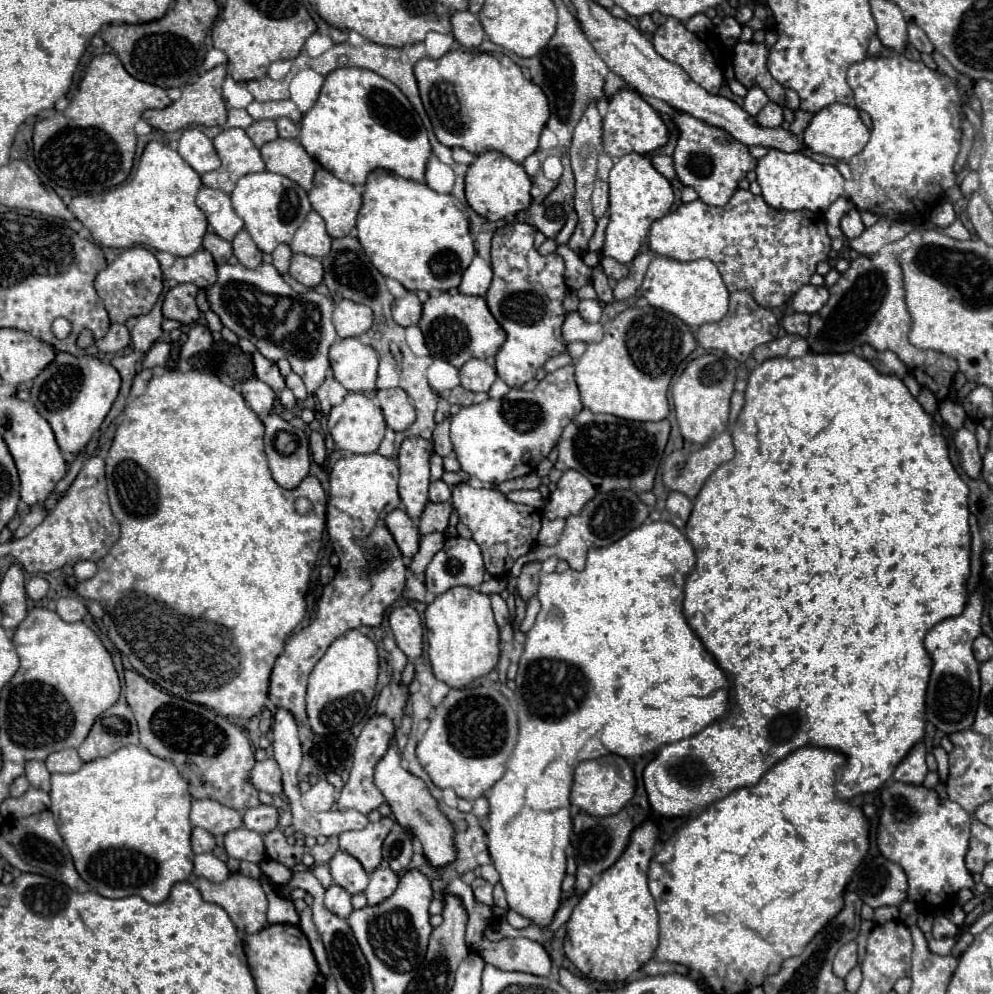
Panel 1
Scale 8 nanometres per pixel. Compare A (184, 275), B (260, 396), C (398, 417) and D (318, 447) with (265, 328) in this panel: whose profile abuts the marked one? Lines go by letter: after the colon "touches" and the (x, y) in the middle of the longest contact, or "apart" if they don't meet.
A: touches (216, 278)
B: apart
C: apart
D: apart

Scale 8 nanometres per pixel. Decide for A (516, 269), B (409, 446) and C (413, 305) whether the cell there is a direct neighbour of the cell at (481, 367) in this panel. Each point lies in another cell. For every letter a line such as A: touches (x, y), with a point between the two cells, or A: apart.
A: touches (495, 368)
B: apart
C: apart

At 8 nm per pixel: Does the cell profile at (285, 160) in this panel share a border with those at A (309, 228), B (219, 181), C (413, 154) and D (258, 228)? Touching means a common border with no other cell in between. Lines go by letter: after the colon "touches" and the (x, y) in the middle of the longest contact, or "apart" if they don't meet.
A: apart
B: touches (262, 158)
C: touches (307, 152)
D: touches (288, 178)

